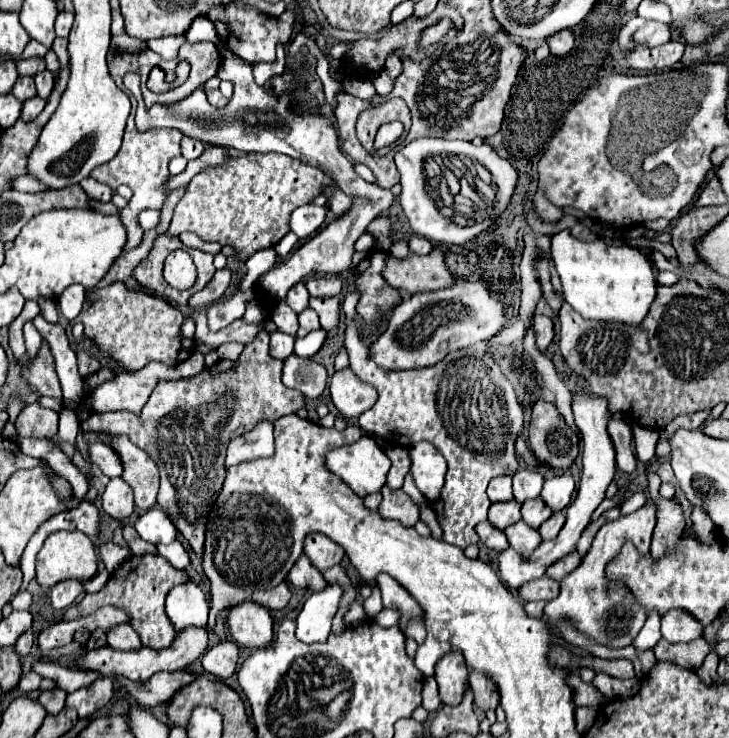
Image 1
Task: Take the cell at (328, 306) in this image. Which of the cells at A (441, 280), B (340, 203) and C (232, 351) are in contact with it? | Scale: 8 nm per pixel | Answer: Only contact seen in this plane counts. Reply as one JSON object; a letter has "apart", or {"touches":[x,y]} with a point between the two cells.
{"A":"apart","B":"apart","C":"apart"}

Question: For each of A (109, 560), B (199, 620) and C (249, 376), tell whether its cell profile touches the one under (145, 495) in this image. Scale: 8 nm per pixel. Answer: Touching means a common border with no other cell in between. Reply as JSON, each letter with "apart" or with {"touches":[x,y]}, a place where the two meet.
{"A":"apart","B":"apart","C":{"touches":[142,451]}}

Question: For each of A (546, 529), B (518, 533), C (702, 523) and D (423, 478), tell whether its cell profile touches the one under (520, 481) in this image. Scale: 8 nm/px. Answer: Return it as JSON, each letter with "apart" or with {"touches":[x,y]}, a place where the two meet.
{"A":"apart","B":"apart","C":"apart","D":"apart"}

